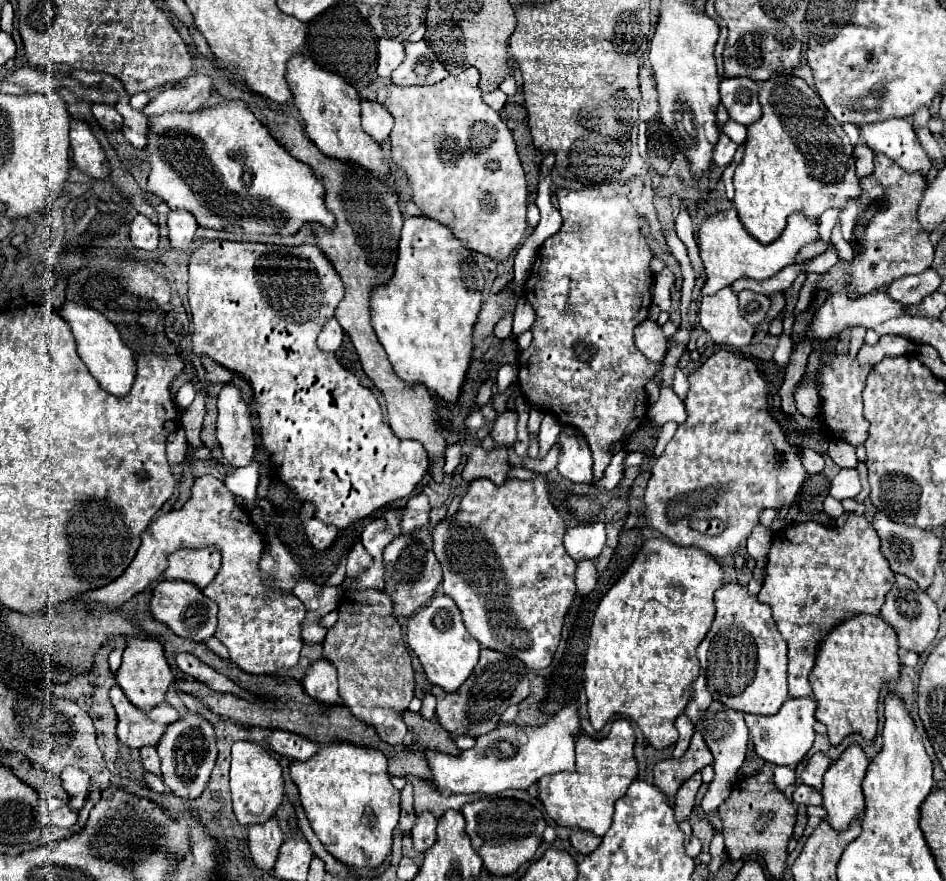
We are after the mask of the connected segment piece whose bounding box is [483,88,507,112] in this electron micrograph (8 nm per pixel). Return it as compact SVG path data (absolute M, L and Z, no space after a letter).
M497 88L497 90L493 90L493 92L489 92L489 94L483 94L483 102L485 104L489 104L493 110L501 110L503 108L503 104L505 104L505 100L507 100L507 96Z

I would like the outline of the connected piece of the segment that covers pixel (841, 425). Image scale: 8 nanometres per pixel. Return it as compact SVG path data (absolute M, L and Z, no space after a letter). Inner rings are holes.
M835 354L827 362L823 362L817 370L817 380L821 384L819 396L823 400L821 416L825 420L825 426L829 430L829 436L835 440L845 440L853 448L859 448L867 440L867 428L869 422L863 416L863 402L861 402L861 390L865 386L867 374L873 370L871 364L859 364L857 358L849 358L849 354Z

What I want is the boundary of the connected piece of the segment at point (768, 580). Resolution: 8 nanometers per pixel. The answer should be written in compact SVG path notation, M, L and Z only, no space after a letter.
M849 514L841 526L823 526L819 522L801 522L795 526L787 526L773 536L773 544L767 556L765 580L759 592L759 600L773 610L775 624L781 636L789 644L789 696L811 696L809 674L817 658L817 646L821 640L835 628L835 624L845 622L857 614L879 616L879 610L885 602L889 588L893 586L895 574L889 568L889 562L881 554L881 540L865 516Z

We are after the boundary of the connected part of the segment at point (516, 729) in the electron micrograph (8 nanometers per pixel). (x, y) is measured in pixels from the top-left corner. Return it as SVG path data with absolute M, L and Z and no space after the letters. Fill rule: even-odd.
M567 696L567 704L541 726L503 724L497 730L479 736L475 748L461 756L425 752L433 772L433 786L441 794L499 794L503 790L527 790L543 776L575 768L575 738L583 730L579 722L581 702Z

